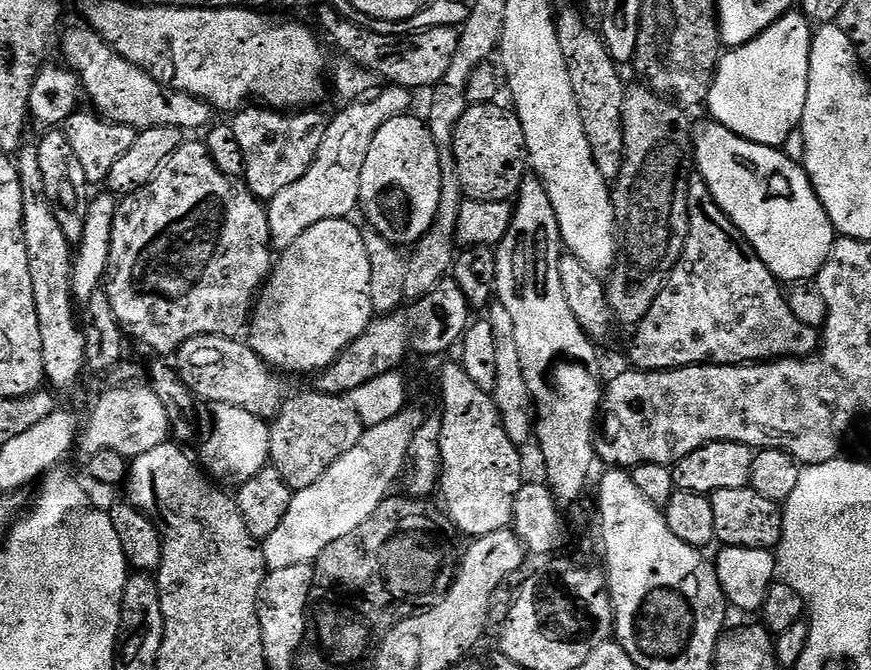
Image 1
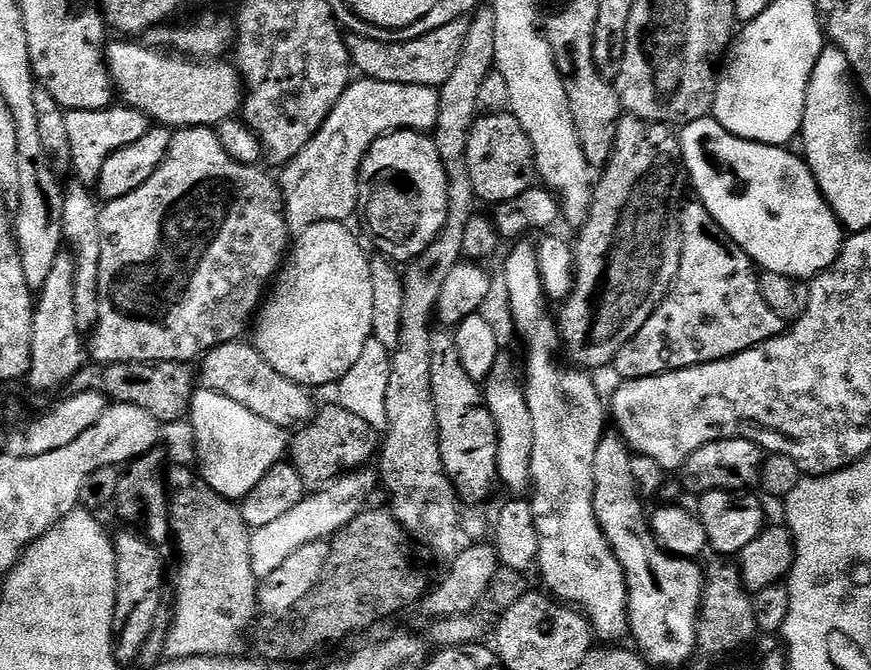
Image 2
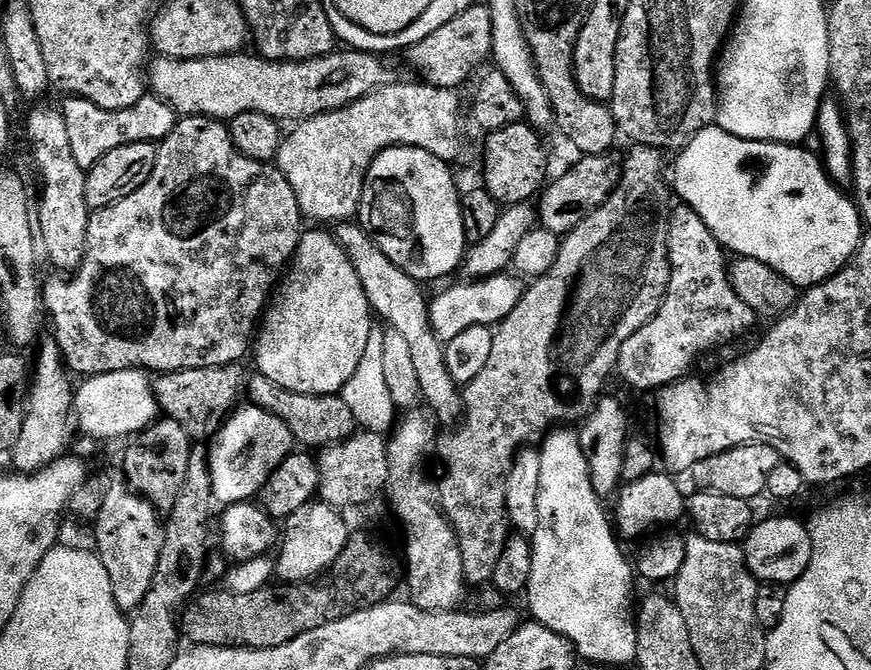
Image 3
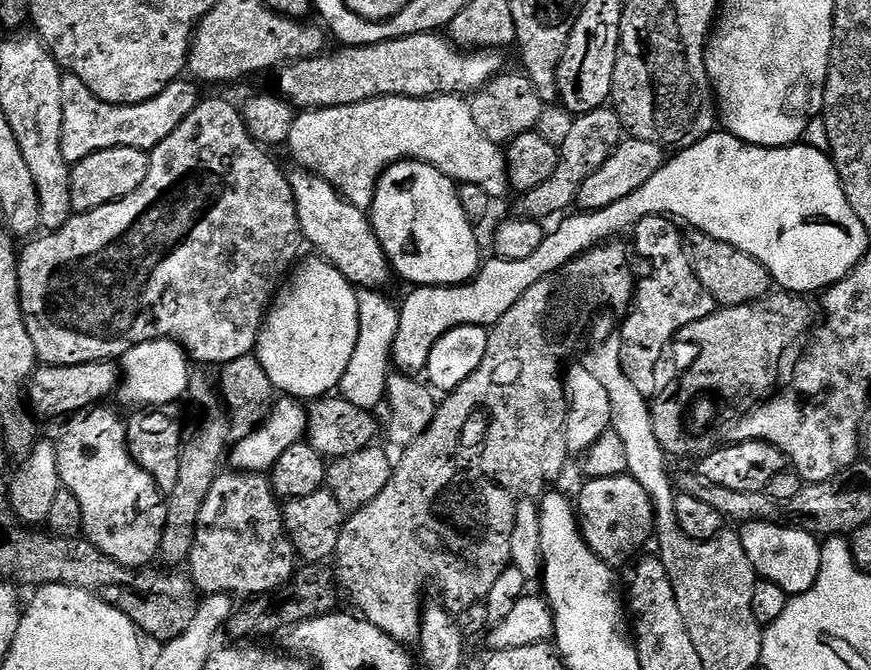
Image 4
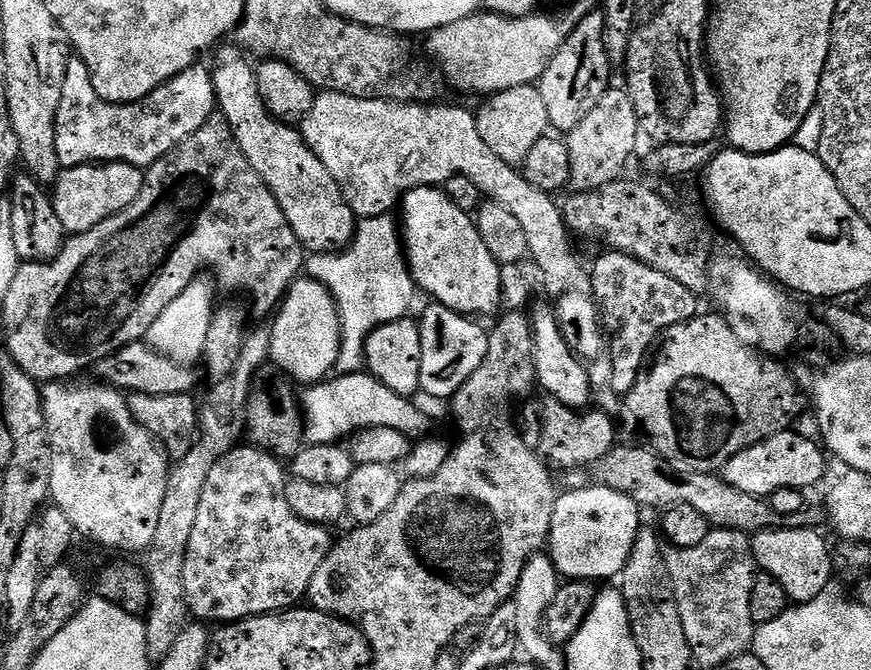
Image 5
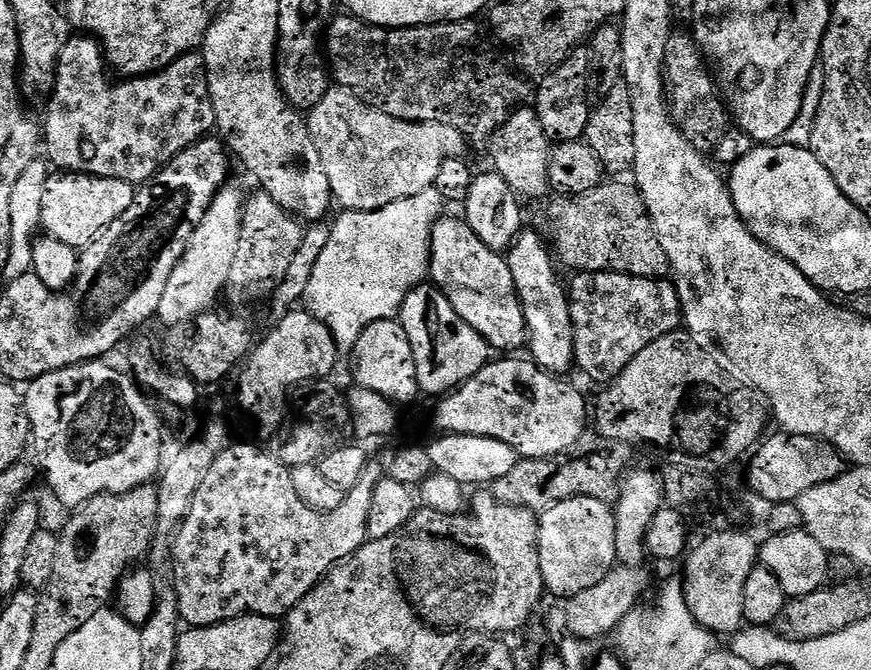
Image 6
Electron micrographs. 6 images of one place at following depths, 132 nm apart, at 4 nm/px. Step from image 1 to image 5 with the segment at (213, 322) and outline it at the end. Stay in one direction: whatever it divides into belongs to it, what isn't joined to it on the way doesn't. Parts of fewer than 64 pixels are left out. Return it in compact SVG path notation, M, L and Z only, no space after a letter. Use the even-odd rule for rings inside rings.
M213 114L205 122L202 130L186 138L186 142L179 144L173 152L166 154L158 162L154 162L152 167L145 171L142 194L138 194L138 198L134 198L134 202L130 202L126 210L106 218L106 222L94 226L94 230L69 235L60 248L59 254L52 260L21 263L14 275L14 282L11 282L10 290L6 293L5 304L2 307L4 336L8 339L8 352L12 355L10 360L13 365L22 369L26 375L37 382L67 381L75 377L72 376L75 372L80 372L83 368L91 369L99 360L114 354L119 348L143 341L147 337L150 326L154 326L158 314L162 314L162 310L166 310L166 306L170 306L170 302L174 302L174 298L178 298L186 290L186 286L190 286L193 280L203 273L200 272L203 268L216 268L214 280L219 287L221 284L228 292L245 292L252 299L250 312L253 317L268 315L271 317L279 309L280 302L288 293L290 285L301 275L305 264L306 250L298 242L294 230L290 230L290 222L286 222L286 214L282 214L282 206L278 206L274 194L266 186L266 182L262 182L254 166L246 162L246 154L242 154L236 135L232 133L228 125L228 119L225 116Z

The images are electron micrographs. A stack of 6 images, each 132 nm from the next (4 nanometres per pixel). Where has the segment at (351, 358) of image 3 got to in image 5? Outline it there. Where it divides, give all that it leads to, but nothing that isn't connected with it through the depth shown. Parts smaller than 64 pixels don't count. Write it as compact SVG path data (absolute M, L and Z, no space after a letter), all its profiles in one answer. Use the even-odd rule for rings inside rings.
M311 278L296 279L281 300L270 327L271 363L276 363L289 381L311 386L333 375L340 353L340 311L336 309L335 298L322 282Z

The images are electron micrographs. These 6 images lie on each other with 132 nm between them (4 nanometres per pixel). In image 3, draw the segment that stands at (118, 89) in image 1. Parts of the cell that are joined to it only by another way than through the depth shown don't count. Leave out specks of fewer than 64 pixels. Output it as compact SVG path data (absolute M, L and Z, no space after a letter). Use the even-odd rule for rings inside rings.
M337 50L328 56L319 56L309 60L265 60L259 54L244 56L215 56L201 60L175 60L169 56L153 59L146 69L146 84L151 95L164 100L181 117L209 116L211 120L229 121L238 114L257 112L270 114L270 118L281 122L303 122L313 120L323 112L333 112L350 106L371 92L377 92L388 84L397 83L398 76L392 73L383 55L375 52L357 52L355 50Z

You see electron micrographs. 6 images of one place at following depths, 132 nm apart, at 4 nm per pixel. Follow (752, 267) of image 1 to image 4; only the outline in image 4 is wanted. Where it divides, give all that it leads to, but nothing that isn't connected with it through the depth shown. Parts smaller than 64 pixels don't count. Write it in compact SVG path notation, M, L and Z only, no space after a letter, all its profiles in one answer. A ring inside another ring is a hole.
M647 216L634 227L634 252L648 263L644 272L648 280L641 279L637 283L634 303L624 325L618 328L618 335L622 338L622 370L626 370L626 378L634 382L634 387L649 398L657 395L656 367L668 343L683 328L691 329L718 308L716 300L704 289L698 274L692 269L692 258L679 227L681 225L675 219L666 216Z

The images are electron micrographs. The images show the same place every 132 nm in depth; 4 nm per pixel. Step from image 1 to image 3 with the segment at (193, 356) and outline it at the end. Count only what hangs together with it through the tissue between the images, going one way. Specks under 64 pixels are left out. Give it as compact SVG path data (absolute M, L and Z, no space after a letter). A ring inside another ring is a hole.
M252 374L246 380L246 396L247 399L248 396L252 399L249 401L255 407L266 410L282 422L286 422L293 441L308 450L323 450L329 444L348 440L358 428L354 414L350 414L350 406L346 406L344 397L340 394L335 396L298 394L278 386L278 382L270 382L270 378Z

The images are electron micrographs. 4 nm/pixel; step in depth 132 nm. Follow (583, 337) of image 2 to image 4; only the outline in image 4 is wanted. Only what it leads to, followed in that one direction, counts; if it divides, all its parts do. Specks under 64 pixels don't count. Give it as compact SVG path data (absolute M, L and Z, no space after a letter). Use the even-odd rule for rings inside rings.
M620 242L599 244L597 248L582 253L581 256L574 258L554 274L542 278L542 282L534 282L534 286L530 286L530 290L526 290L526 294L522 294L522 298L518 298L518 302L514 302L514 306L510 306L510 310L506 310L506 314L502 314L502 318L497 324L491 325L486 342L486 354L478 366L478 370L474 374L470 374L470 378L466 378L466 382L462 382L462 386L447 393L439 401L434 414L434 422L430 422L426 434L422 434L415 442L407 445L403 449L404 457L395 461L392 477L386 490L382 490L382 494L378 494L378 498L374 498L374 502L370 502L364 508L359 508L345 519L334 557L334 575L343 595L345 592L360 607L358 609L359 615L374 626L378 626L386 634L393 636L394 639L401 642L419 641L422 611L420 595L423 594L427 584L437 584L444 591L443 603L452 610L472 608L479 600L480 603L487 601L490 590L494 590L494 582L498 582L498 578L502 578L502 574L512 563L510 536L514 534L514 514L520 509L525 498L539 497L545 489L552 486L547 486L547 484L554 483L563 474L564 467L567 466L568 459L570 459L570 453L566 446L566 434L564 433L564 427L568 421L568 393L564 387L564 376L561 375L562 369L565 367L564 359L575 354L576 347L579 346L580 339L583 338L584 331L587 330L588 323L592 320L592 315L599 308L625 307L624 309L627 309L633 303L636 294L638 280L637 277L632 277L632 264L628 261L629 245L627 248L624 244L616 243Z

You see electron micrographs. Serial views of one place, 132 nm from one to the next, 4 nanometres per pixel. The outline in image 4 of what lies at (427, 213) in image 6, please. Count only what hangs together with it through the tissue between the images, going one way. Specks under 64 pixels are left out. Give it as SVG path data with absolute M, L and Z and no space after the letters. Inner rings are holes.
M364 290L359 293L360 305L358 318L360 319L360 333L358 346L354 346L354 358L350 358L350 366L346 366L346 374L342 374L342 382L338 389L343 399L354 402L354 406L376 410L383 405L388 391L388 377L394 368L392 347L394 338L398 334L400 321L399 307L384 297L380 290Z

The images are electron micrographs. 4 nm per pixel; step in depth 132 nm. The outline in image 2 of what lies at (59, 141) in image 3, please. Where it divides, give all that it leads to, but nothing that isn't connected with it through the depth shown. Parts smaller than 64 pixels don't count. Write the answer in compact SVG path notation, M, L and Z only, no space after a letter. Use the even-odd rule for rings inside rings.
M72 182L69 188L62 192L60 205L60 223L63 225L64 244L76 248L74 259L76 273L74 274L74 314L76 326L81 333L91 333L96 327L98 318L98 270L100 269L100 210L97 197L92 196L87 187L79 182Z

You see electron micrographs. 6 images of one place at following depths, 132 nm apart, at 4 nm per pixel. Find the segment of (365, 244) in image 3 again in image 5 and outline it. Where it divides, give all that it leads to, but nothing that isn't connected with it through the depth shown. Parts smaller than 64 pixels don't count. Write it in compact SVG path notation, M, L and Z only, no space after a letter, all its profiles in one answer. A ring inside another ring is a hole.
M231 47L219 49L219 52L221 51L220 65L215 65L212 81L216 87L219 115L228 119L228 125L232 133L236 135L236 141L242 154L246 154L246 162L250 162L250 166L254 166L262 182L266 182L278 206L282 206L282 214L286 214L286 222L290 222L290 230L294 230L298 242L305 250L312 254L327 254L347 248L352 243L352 239L356 237L358 217L350 210L338 182L334 182L334 174L330 174L330 170L322 166L314 150L310 150L299 127L283 124L281 120L275 120L270 115L258 94L258 82L253 61L239 47Z

